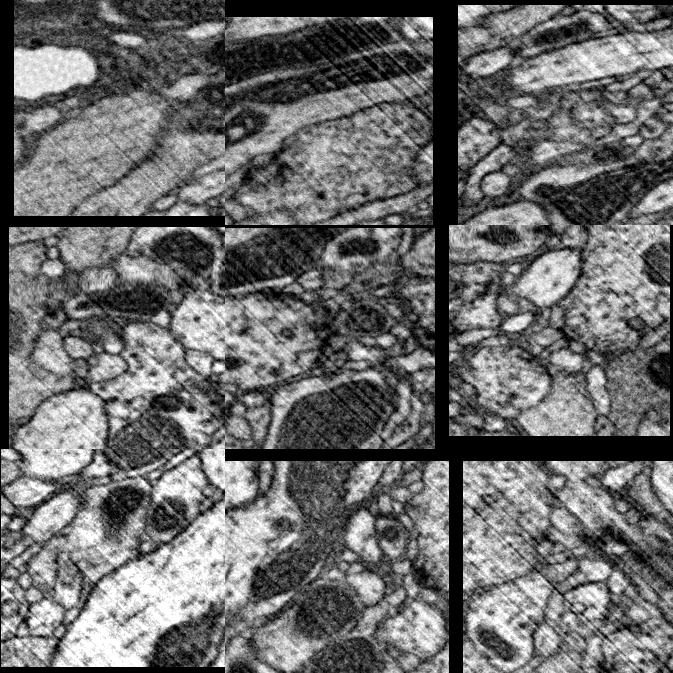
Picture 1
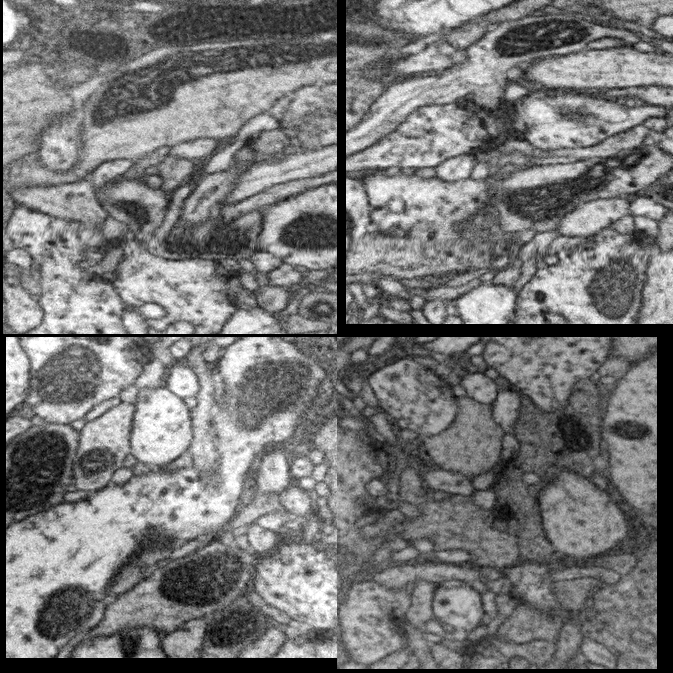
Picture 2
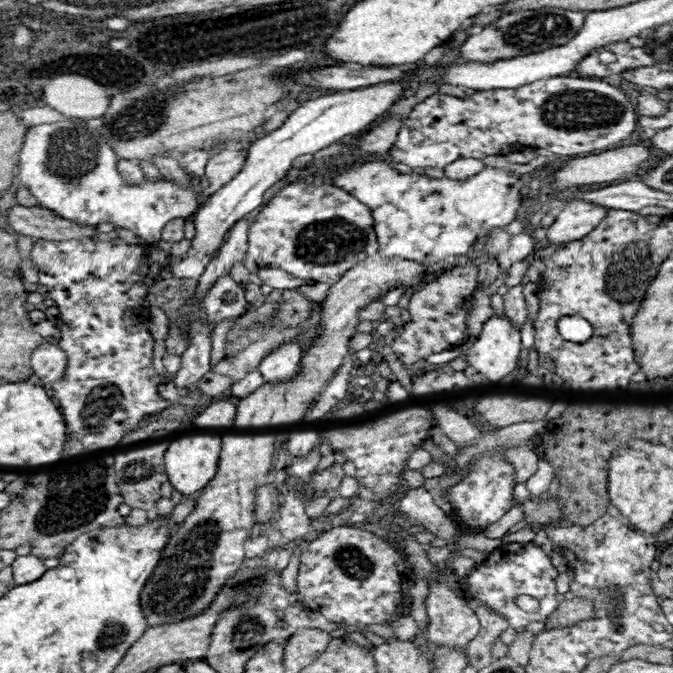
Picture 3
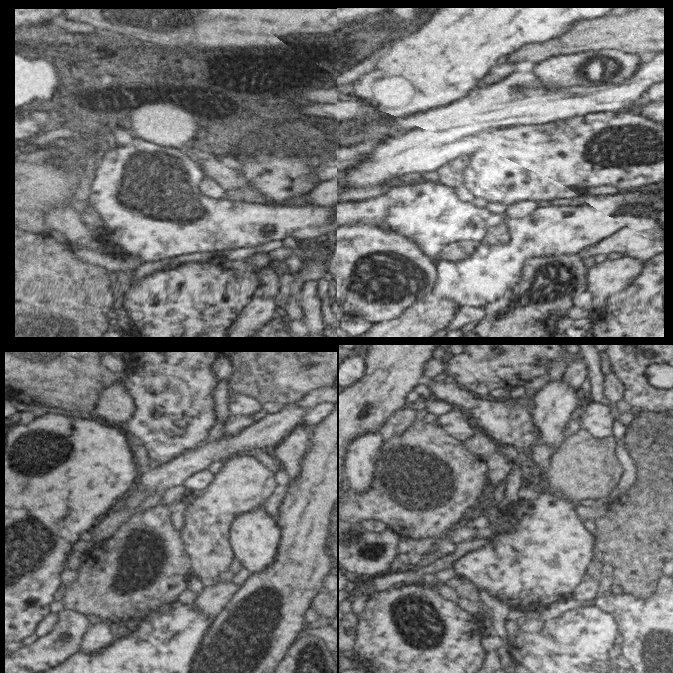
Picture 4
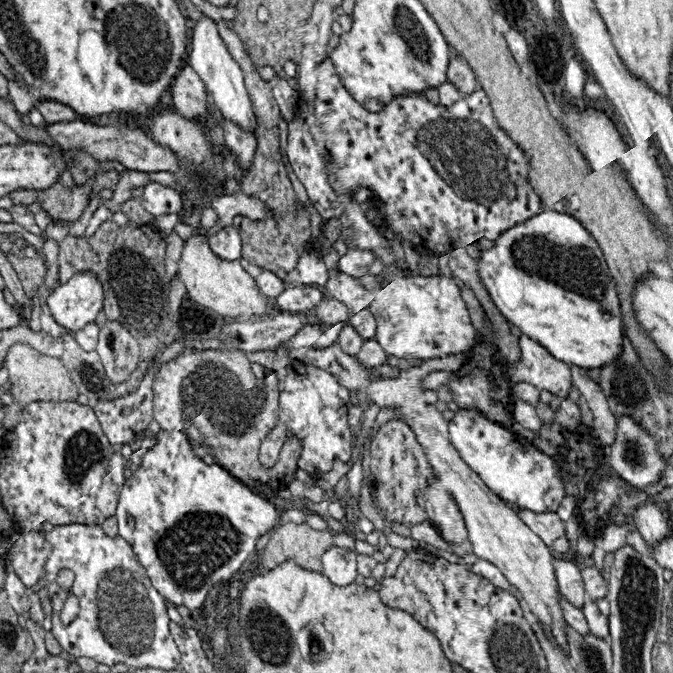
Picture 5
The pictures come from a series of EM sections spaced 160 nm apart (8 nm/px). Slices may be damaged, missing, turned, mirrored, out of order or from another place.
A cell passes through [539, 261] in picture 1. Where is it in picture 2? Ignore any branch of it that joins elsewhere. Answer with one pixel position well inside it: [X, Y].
[484, 310]

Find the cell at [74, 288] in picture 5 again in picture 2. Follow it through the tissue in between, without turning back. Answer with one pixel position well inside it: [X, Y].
[161, 429]

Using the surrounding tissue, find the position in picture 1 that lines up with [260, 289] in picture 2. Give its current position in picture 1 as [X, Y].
[306, 311]

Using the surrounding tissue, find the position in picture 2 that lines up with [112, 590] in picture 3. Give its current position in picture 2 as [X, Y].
[67, 575]

